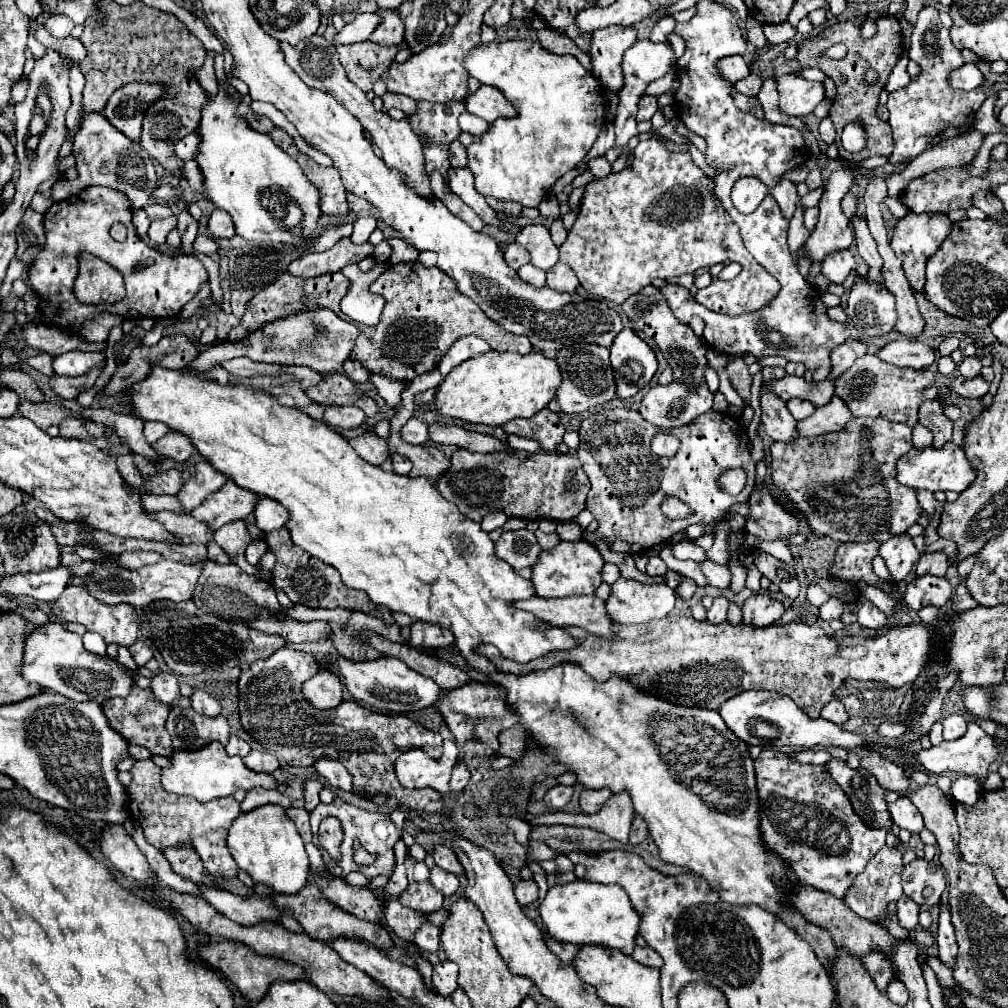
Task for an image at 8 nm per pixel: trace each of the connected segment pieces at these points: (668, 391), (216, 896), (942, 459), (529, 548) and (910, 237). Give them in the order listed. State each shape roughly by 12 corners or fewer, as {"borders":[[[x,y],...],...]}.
{"borders":[[[707,384],[653,386],[639,412],[677,428],[711,410]],[[197,884],[201,896],[229,920],[251,926],[277,920],[265,884],[235,896]],[[953,442],[911,450],[897,480],[915,490],[961,494],[977,472]],[[529,530],[503,532],[495,554],[513,566],[529,568],[541,552]],[[909,212],[891,238],[913,290],[949,236],[945,214]]]}

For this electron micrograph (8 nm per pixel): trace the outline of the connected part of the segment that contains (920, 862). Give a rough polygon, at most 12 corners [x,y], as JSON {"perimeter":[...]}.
{"perimeter":[[915,858],[901,872],[919,906],[939,904],[947,886],[937,862]]}

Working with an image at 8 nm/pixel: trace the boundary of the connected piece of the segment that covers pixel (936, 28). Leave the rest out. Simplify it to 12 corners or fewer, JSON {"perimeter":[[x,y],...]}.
{"perimeter":[[925,4],[907,56],[923,70],[889,94],[905,162],[973,128],[985,88],[953,90],[963,64],[939,10]]}

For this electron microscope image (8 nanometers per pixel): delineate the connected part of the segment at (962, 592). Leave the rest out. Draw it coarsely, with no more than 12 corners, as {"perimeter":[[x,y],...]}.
{"perimeter":[[965,580],[955,588],[953,610],[965,612],[977,606],[965,588]]}

